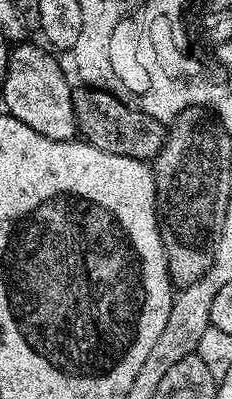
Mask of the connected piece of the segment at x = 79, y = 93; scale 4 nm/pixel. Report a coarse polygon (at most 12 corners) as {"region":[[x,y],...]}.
{"region":[[72,91],[78,135],[97,150],[151,162],[164,121],[112,92]]}

